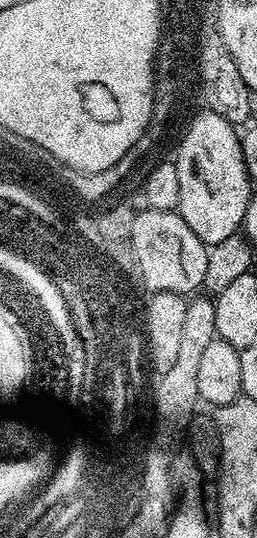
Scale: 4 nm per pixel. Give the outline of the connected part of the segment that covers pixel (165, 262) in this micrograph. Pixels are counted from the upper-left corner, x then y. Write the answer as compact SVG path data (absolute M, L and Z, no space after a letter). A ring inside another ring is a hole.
M148 207L142 211L136 211L133 216L131 247L135 250L138 265L143 265L143 272L147 272L147 280L151 280L151 285L155 284L155 293L164 290L180 294L198 293L203 288L208 245L193 234L189 222L185 222L178 211Z

